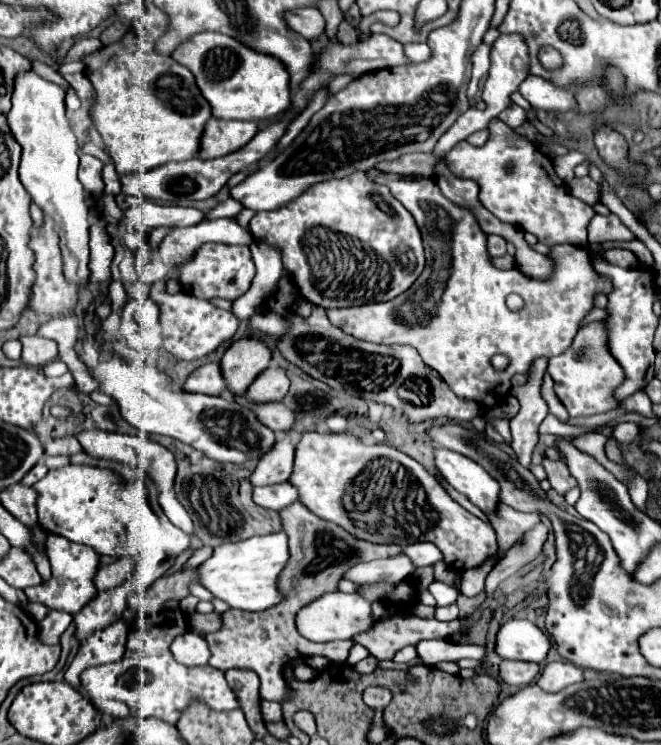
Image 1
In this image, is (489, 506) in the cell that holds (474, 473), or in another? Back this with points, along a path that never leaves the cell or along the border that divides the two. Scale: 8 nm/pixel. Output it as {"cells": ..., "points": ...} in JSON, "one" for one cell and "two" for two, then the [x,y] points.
{"cells":"one","points":[[493,500]]}

